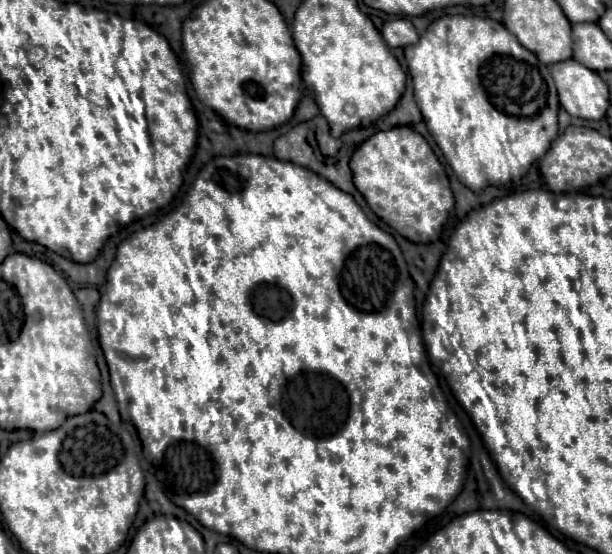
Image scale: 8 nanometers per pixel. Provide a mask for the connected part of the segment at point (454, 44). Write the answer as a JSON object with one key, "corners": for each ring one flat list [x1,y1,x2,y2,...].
{"corners":[[442,16,428,26,416,44,406,46,404,54,414,82,414,100,424,116,428,132,466,188,482,192,488,186,520,180,530,166,546,154,550,142,558,134,560,104,556,86,550,68,520,46,504,24,490,18,468,20,464,16]]}

